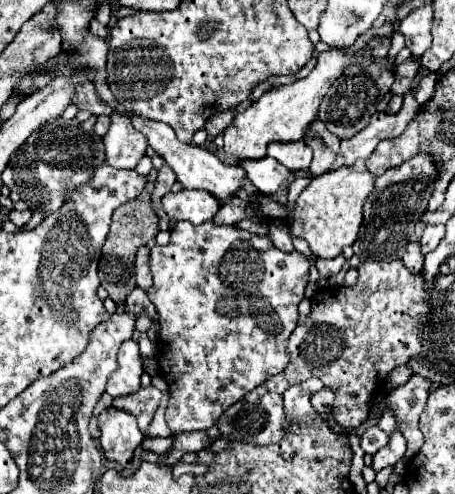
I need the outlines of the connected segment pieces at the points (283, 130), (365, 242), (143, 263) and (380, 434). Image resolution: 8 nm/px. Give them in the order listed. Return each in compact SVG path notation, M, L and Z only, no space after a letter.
M336 49L320 53L318 63L308 77L298 79L292 85L282 85L278 89L266 91L258 101L254 101L248 109L240 111L234 117L232 125L228 125L224 131L222 155L226 159L234 159L236 163L242 159L262 159L262 157L266 157L266 147L272 141L298 141L298 139L302 139L302 133L308 127L308 123L312 123L316 119L318 105L320 105L322 97L326 95L326 91L330 89L330 85L344 73L344 69L350 63L368 65L370 61L372 61L370 53L364 53L360 57L358 55L344 55Z
M418 153L410 161L404 161L400 167L388 169L382 177L376 179L374 191L370 193L364 205L364 223L360 227L360 235L352 245L356 257L360 261L388 261L402 259L406 245L410 243L410 235L414 233L416 223L422 219L428 207L428 199L434 189L438 165L426 153Z
M140 247L136 253L136 285L142 291L148 291L152 287L152 277L150 277L150 267L148 267L148 255L150 251L146 247Z
M378 425L370 427L364 435L362 435L362 449L364 453L370 453L370 455L376 455L384 445L388 445L390 441L390 435L392 433L386 433L382 431Z

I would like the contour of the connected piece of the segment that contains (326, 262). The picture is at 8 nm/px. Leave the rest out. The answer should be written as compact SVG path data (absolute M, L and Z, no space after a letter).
M338 255L334 259L318 259L316 267L318 267L318 273L322 277L330 277L330 275L336 275L344 267L344 263L346 263L344 255Z

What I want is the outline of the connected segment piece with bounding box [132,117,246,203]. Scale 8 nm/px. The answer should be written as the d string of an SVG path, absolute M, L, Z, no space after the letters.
M136 117L132 123L134 123L134 127L136 127L138 131L142 131L142 133L148 137L150 147L172 167L172 171L176 173L178 181L180 181L186 189L204 189L204 191L212 193L220 203L228 203L228 201L234 199L236 193L242 189L246 175L244 175L244 169L240 169L238 165L226 165L226 163L222 163L214 153L210 153L208 149L202 149L202 147L198 147L198 145L180 143L180 141L176 139L176 133L172 131L170 125L156 123L156 121L142 119L142 117Z

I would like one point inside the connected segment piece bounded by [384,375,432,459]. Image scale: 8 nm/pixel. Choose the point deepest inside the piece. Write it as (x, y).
(408, 401)

